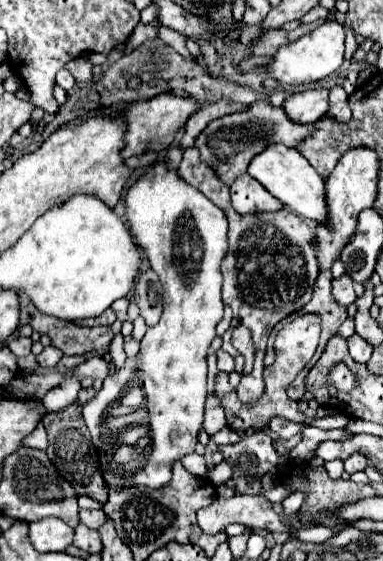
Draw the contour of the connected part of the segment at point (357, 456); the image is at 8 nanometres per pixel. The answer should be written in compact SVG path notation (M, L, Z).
M353 453L349 459L345 459L345 471L351 475L351 473L357 473L357 471L363 471L367 467L367 457L361 455L361 453Z

